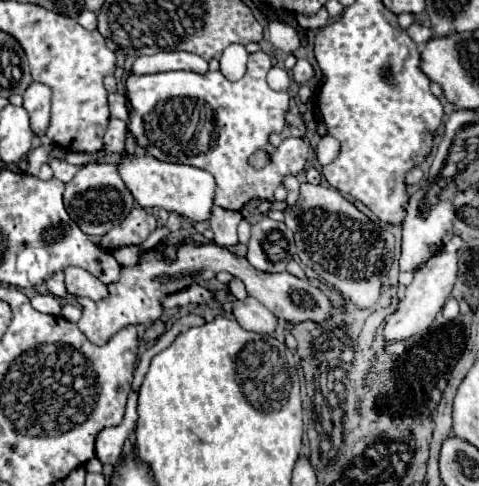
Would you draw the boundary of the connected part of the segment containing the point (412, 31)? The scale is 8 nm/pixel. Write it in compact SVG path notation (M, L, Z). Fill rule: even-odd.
M411 24L409 28L407 28L407 34L411 36L411 40L415 42L415 44L425 44L431 36L433 36L433 30L431 28L427 28L427 26L423 26L423 24Z

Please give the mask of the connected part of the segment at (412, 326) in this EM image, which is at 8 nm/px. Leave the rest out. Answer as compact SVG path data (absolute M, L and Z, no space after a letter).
M453 238L451 242L447 242L447 244L443 246L443 250L441 250L439 254L431 256L431 258L415 272L415 280L413 280L413 284L405 290L405 296L401 298L397 312L393 312L393 314L385 320L385 324L383 324L381 340L383 340L385 344L389 344L389 342L393 342L393 340L403 340L403 338L421 334L423 330L429 328L429 324L435 320L435 316L443 310L445 298L449 298L451 288L453 288L455 278L457 278L457 250L459 250L459 246L461 246L461 240L459 240L459 238Z

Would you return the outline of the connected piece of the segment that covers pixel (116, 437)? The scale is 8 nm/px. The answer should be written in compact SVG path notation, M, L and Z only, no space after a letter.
M133 412L133 416L127 414L125 420L119 426L103 428L97 434L97 440L95 440L95 456L103 464L113 464L115 466L119 462L121 452L123 452L123 442L127 440L127 436L131 434L131 430L135 428L135 422L137 422L137 414Z

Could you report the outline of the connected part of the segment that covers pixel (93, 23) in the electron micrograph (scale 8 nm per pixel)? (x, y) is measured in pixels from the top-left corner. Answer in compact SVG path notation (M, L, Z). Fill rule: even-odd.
M83 10L83 12L77 16L77 22L79 22L83 28L87 28L87 30L95 30L95 28L97 28L97 16L95 16L93 12L89 12L89 10Z

